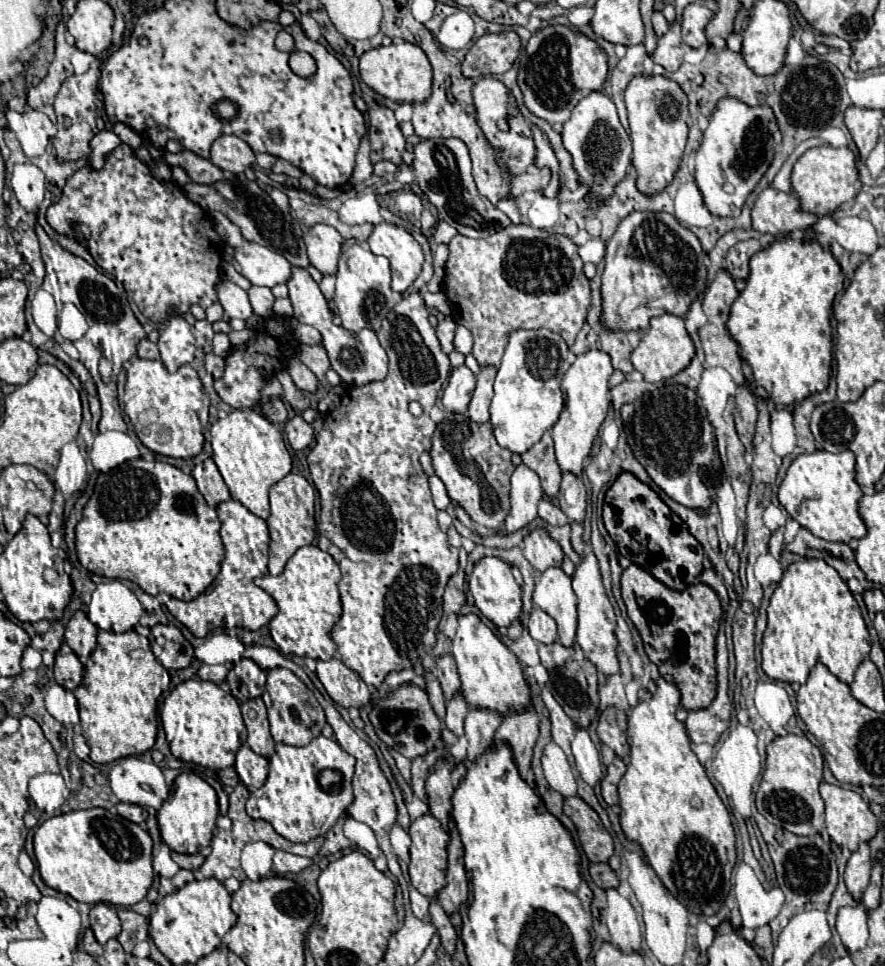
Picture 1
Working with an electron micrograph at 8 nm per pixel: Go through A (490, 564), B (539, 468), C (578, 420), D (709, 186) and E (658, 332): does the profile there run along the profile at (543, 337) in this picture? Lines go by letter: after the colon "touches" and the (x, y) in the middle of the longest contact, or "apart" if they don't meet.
A: apart
B: touches (535, 443)
C: touches (563, 397)
D: apart
E: apart

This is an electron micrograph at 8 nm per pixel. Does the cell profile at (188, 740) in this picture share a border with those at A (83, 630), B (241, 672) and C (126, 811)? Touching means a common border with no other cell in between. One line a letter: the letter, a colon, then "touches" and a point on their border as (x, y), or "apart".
A: apart
B: touches (232, 695)
C: apart

